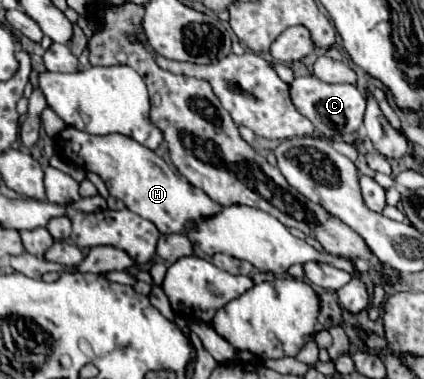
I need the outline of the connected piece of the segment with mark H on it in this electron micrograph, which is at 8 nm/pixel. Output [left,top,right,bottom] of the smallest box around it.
[56,127,222,233]

